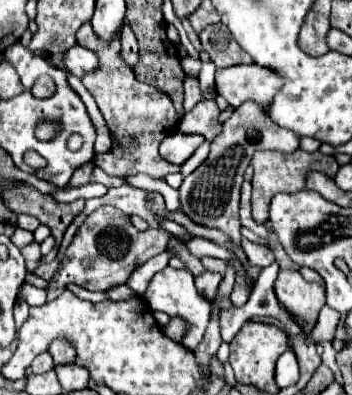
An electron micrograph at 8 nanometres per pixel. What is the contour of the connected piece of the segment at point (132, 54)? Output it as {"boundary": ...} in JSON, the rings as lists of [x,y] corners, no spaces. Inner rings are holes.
{"boundary":[[[122,25],[120,41],[122,41],[122,57],[124,57],[124,61],[134,65],[138,61],[138,43],[136,43],[136,37],[134,37],[130,25]]]}

